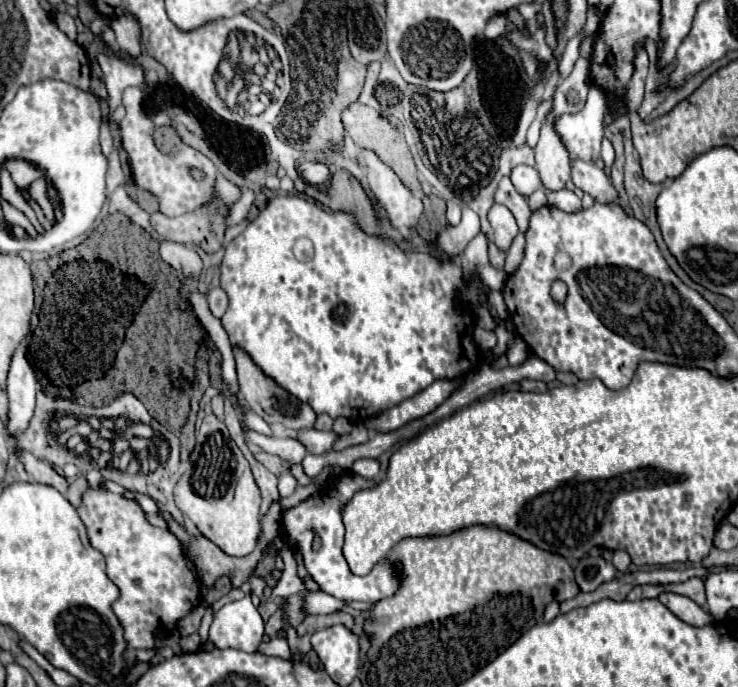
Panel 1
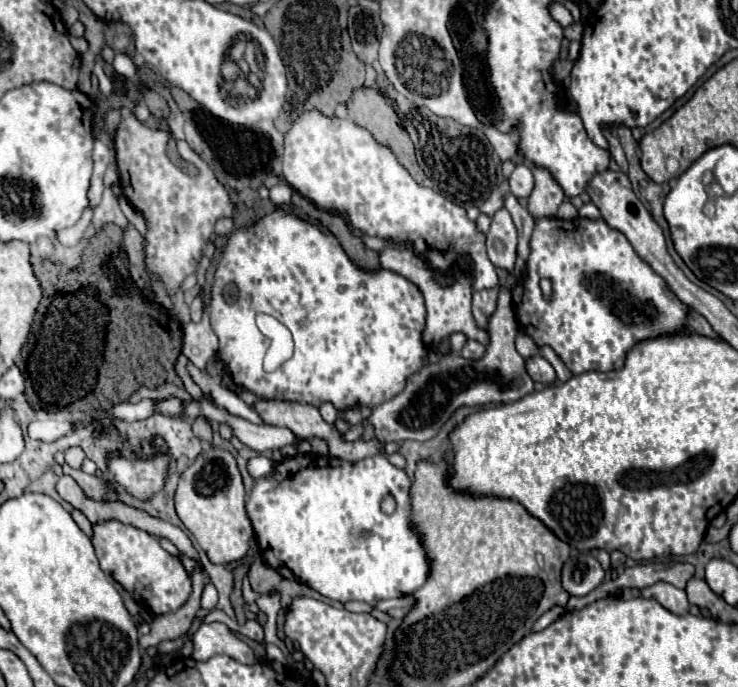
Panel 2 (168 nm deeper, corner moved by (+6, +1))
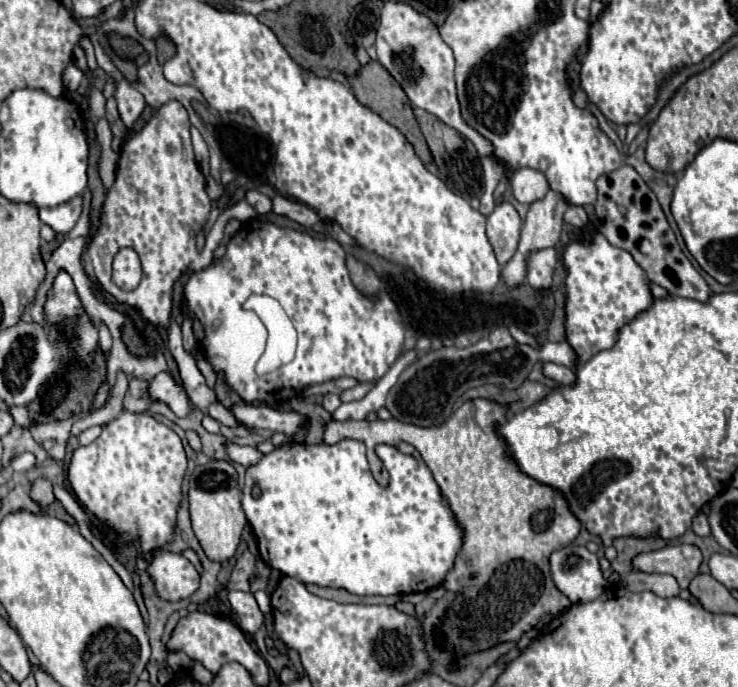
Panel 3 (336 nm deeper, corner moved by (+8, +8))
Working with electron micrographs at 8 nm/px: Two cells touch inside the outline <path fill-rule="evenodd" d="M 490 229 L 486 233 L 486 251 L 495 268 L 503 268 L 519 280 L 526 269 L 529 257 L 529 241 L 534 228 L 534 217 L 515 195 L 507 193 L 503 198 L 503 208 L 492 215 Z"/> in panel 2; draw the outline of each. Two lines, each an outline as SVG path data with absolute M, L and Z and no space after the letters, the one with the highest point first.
M507 193L503 198L503 208L509 211L518 234L518 244L516 247L516 263L511 275L519 280L526 269L529 257L529 241L534 228L534 217L525 208L515 195Z
M498 209L492 215L490 229L486 233L486 251L495 268L514 271L518 234L509 211Z

